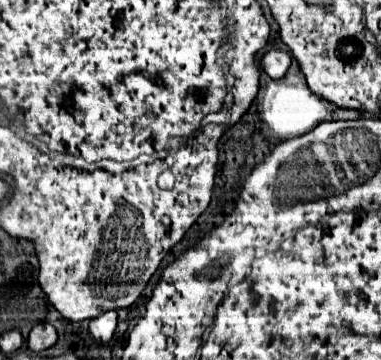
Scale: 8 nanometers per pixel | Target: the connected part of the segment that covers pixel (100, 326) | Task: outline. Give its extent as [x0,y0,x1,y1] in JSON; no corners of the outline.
[89,310,117,344]

